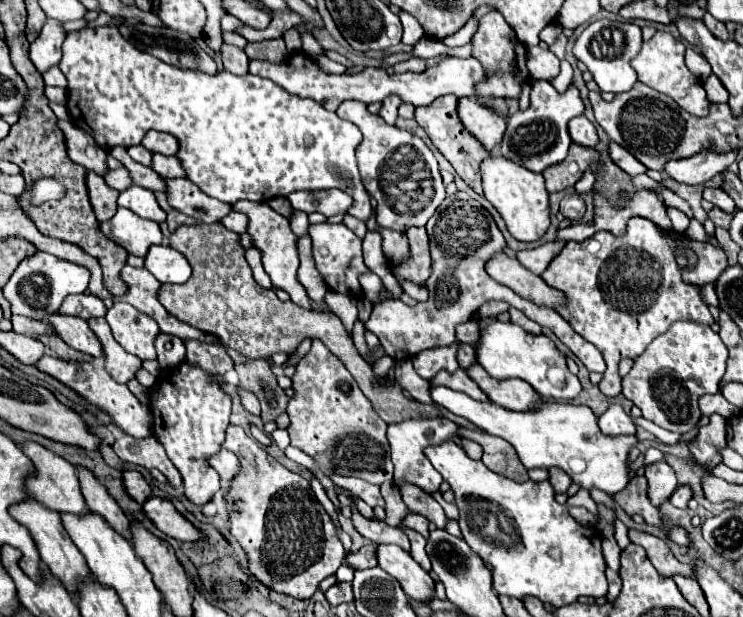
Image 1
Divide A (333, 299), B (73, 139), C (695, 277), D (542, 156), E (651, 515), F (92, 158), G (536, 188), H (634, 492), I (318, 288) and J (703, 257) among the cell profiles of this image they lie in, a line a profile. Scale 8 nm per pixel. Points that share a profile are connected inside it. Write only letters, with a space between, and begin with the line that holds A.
A
B F
C J
D
E H
G
I

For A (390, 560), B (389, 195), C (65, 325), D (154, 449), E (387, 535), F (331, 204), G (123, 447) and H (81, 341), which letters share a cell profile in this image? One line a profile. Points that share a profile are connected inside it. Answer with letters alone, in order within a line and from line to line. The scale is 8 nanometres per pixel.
A
B
C H
D G
E
F

